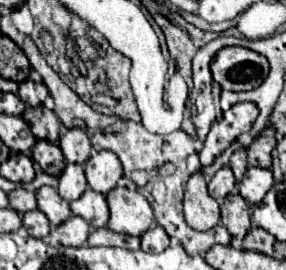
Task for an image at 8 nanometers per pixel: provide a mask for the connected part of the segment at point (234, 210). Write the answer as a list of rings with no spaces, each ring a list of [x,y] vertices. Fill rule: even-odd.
[[[234,189],[228,197],[224,197],[220,209],[222,209],[222,225],[230,231],[232,237],[244,239],[244,235],[250,229],[250,213],[248,203],[240,197],[238,189]]]

